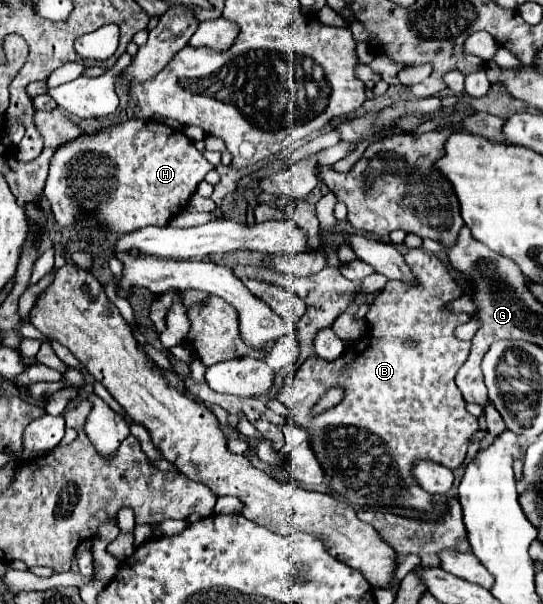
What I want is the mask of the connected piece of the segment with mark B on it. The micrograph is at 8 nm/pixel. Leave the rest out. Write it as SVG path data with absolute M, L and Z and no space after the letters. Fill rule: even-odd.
M422 248L410 250L404 258L420 284L412 288L400 282L386 284L368 312L372 342L366 336L358 340L356 346L350 344L346 356L334 362L326 362L318 356L308 358L296 374L286 380L288 386L278 396L278 400L292 410L294 420L308 428L314 452L324 464L328 486L346 498L354 510L388 510L388 506L416 510L432 508L430 494L426 494L412 476L412 460L428 458L448 468L458 468L466 458L470 436L478 430L478 420L466 412L466 400L454 382L456 372L470 354L470 342L462 342L454 336L454 328L468 322L470 316L448 310L448 304L464 294L462 280L458 282L438 256ZM332 386L346 388L344 400L324 414L314 416L312 406Z

